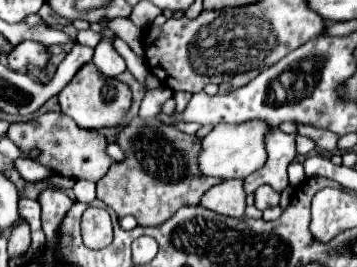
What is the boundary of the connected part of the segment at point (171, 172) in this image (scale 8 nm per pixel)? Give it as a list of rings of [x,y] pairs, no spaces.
[[[135,115],[125,127],[119,129],[117,145],[125,153],[125,159],[121,163],[113,163],[107,175],[97,183],[97,199],[105,201],[105,205],[111,207],[115,213],[119,213],[119,217],[133,215],[141,227],[153,227],[163,223],[163,219],[169,219],[183,205],[199,205],[203,193],[221,181],[221,179],[205,179],[203,175],[199,175],[197,169],[199,139],[195,135],[179,131],[177,127],[165,125],[159,117],[141,119],[139,115]]]

